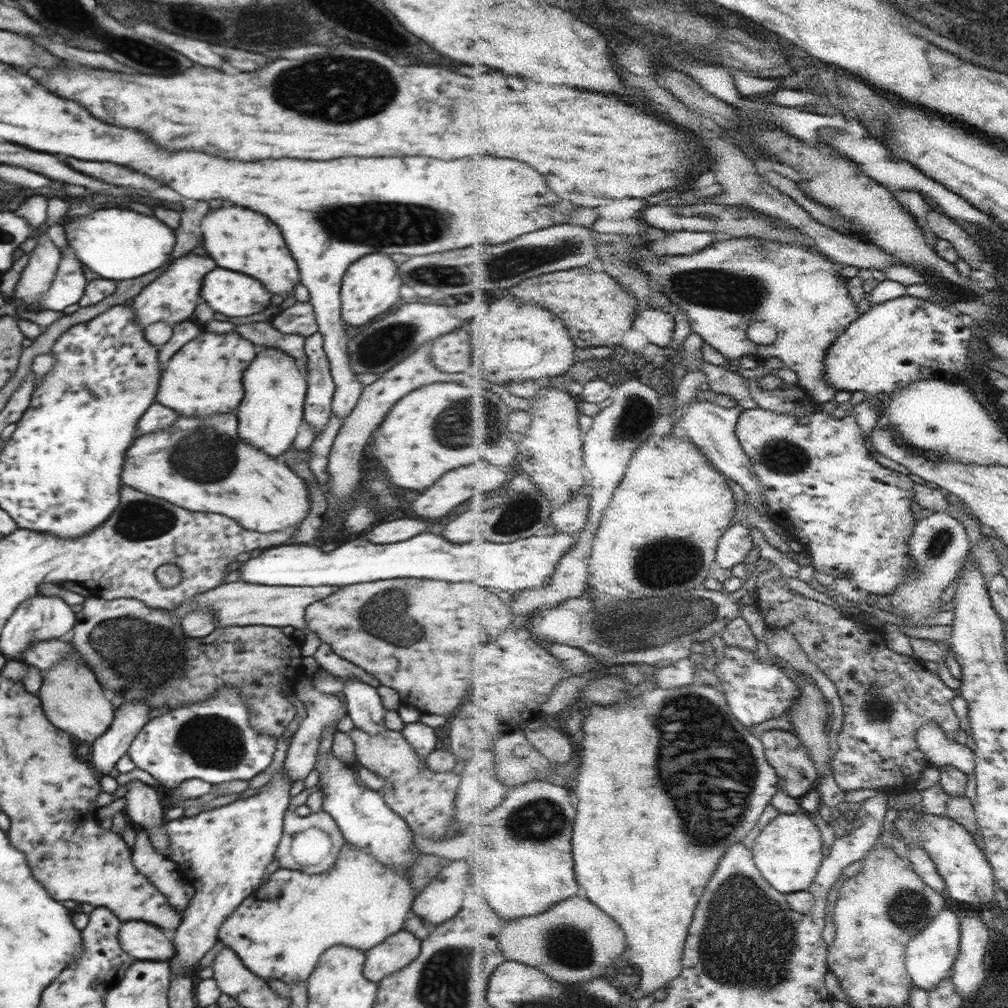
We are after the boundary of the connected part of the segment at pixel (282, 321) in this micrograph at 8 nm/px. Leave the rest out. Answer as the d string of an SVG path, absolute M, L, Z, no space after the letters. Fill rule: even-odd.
M290 301L290 306L272 320L274 328L284 334L298 334L304 338L318 332L315 313L310 302Z

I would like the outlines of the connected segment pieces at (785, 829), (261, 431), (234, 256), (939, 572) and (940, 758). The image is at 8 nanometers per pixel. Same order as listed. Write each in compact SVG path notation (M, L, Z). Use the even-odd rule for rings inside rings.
M799 811L776 817L756 842L756 864L763 875L780 892L787 896L802 891L810 891L815 884L824 858L823 832L810 814Z
M256 348L256 360L252 360L244 371L244 396L235 412L239 437L277 459L292 446L304 423L307 377L302 375L294 362L293 356L276 348Z
M240 206L210 210L202 218L202 236L206 252L220 268L244 272L260 280L272 294L292 292L292 288L300 284L296 260L290 256L280 228L276 228L276 224L272 224L266 216L260 216L258 212Z
M946 511L935 512L928 518L920 519L916 523L916 532L911 540L911 555L915 560L912 569L911 580L905 580L903 585L894 594L870 593L867 604L890 610L889 612L909 618L914 622L910 627L922 626L928 620L932 620L940 612L940 596L946 590L946 586L957 580L963 572L963 564L973 549L966 527L960 519L953 517Z
M934 721L920 728L918 741L927 760L932 761L936 768L948 765L960 769L966 776L975 774L974 752L968 746L949 739L943 732Z

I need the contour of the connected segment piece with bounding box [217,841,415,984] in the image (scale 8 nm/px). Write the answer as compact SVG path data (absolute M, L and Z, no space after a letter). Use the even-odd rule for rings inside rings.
M348 844L341 848L334 868L322 874L306 874L299 870L279 868L266 884L226 917L219 926L218 939L231 948L238 958L256 976L267 980L276 978L286 984L307 982L319 963L320 955L328 948L344 945L361 951L370 950L388 936L402 931L402 924L412 916L415 890L410 881L411 873L399 872L385 866L365 850Z

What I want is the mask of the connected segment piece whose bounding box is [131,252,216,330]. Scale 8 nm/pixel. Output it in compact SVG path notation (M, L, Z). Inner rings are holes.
M190 252L174 259L164 274L150 282L134 298L131 308L135 314L136 322L144 330L149 324L159 323L160 321L175 326L179 322L193 319L190 316L194 314L194 310L200 302L202 278L208 272L212 272L212 268L216 268L216 264L210 258L206 258L206 255L197 255Z

